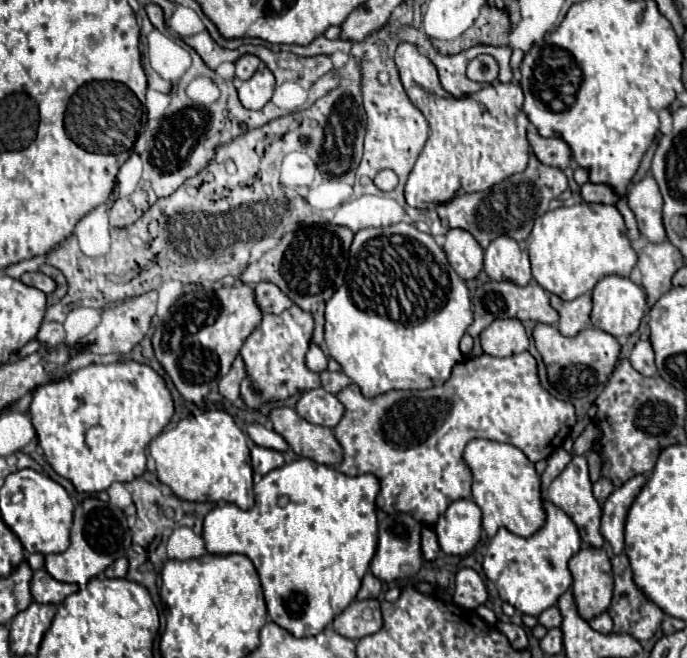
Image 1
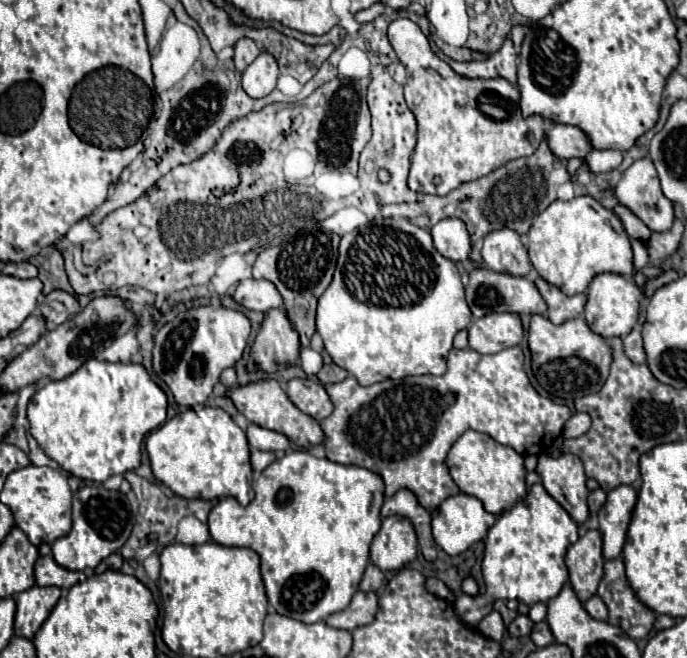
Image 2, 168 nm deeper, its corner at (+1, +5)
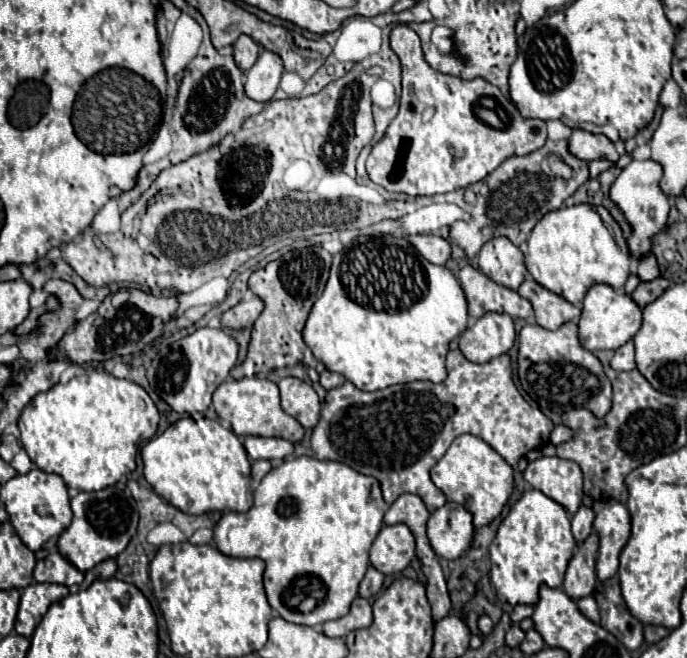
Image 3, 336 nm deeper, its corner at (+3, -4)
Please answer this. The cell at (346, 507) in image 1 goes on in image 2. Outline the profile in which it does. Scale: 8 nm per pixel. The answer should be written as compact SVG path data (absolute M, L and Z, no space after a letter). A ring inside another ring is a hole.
M295 450L295 452L287 454L287 456L283 456L281 460L275 460L269 468L265 468L261 472L261 476L257 480L253 480L253 492L255 492L255 498L247 506L241 506L235 498L223 498L213 506L213 510L209 512L209 532L211 532L213 542L217 542L221 546L245 546L245 548L251 548L251 550L255 550L259 554L267 600L275 608L277 614L295 618L295 620L305 622L305 624L315 624L315 622L325 620L327 616L335 614L335 612L347 608L349 602L351 602L351 596L359 590L359 582L361 582L361 576L365 572L365 564L369 562L371 540L373 540L373 536L377 534L377 530L381 526L381 516L379 516L381 504L383 504L383 480L381 480L381 476L367 470L367 468L361 468L361 466L333 464L327 458L315 458L307 450Z

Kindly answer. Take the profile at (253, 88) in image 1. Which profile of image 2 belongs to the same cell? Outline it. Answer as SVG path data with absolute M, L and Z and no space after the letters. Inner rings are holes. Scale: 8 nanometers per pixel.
M261 52L255 58L255 62L243 70L241 84L251 98L265 98L275 90L277 78L279 78L279 68L275 58L267 52Z

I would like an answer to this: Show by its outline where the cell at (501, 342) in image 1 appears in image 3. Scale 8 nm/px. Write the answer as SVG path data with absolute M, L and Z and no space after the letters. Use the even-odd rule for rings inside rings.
M485 313L483 317L477 319L477 323L473 327L469 327L467 331L461 333L459 349L473 363L487 363L487 361L507 353L511 349L513 341L515 341L513 319L509 315L505 315L505 313Z

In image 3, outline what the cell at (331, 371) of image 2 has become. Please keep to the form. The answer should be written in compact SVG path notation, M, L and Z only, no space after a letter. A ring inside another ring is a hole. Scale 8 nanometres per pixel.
M323 371L321 373L321 385L329 391L329 389L335 389L335 387L339 387L339 385L343 385L345 383L345 377L341 375L341 373L333 373L333 371Z

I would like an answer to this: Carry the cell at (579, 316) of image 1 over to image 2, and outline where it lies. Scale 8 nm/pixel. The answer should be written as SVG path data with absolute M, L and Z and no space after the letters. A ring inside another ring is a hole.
M535 278L535 286L549 306L547 316L553 324L563 324L563 322L583 314L583 308L585 308L585 302L587 302L585 294L567 296L557 286L551 286L549 282L545 282L543 278Z

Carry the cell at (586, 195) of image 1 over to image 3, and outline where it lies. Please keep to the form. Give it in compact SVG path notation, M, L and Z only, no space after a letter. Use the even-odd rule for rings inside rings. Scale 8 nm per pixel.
M645 257L643 261L639 261L639 279L641 281L653 281L655 277L659 277L659 267L657 267L657 261L655 257Z

